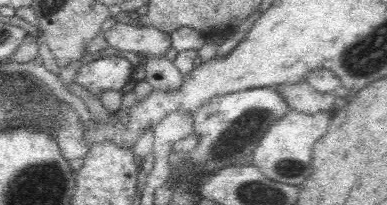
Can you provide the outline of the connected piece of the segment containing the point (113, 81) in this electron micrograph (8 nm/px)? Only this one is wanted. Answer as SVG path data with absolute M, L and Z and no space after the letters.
M106 57L106 59L96 59L88 65L80 67L80 73L76 81L88 89L94 89L98 95L100 89L122 89L130 75L138 75L136 67L128 63L126 59L120 57Z

